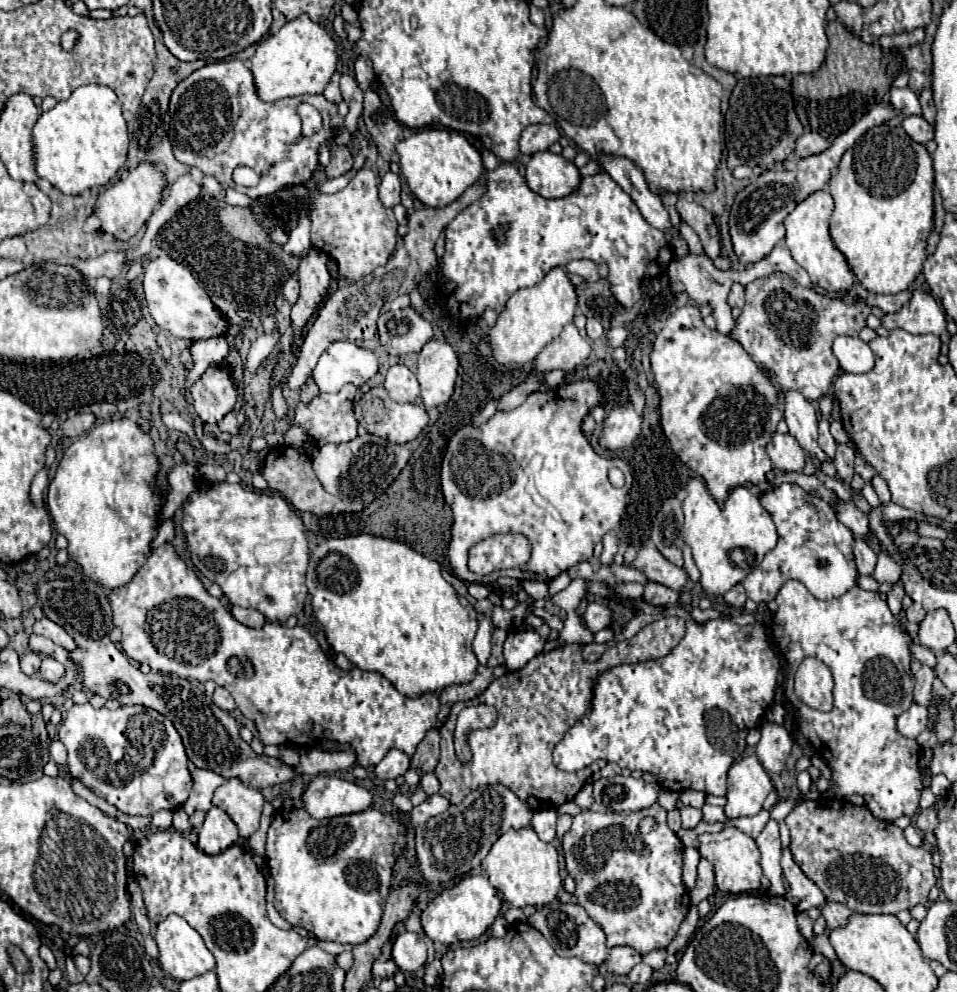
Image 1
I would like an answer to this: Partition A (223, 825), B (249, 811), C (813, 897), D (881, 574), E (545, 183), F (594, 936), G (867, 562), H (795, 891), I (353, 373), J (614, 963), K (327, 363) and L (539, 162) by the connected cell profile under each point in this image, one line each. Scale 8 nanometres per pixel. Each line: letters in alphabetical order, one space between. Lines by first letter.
A
B
C H
D
E L
F
G
I K
J

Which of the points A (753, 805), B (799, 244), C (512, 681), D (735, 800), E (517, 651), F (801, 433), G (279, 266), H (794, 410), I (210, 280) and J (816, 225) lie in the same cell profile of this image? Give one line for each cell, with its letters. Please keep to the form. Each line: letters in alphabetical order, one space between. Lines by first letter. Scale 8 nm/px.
A D
B J
C
E
F H
G I

